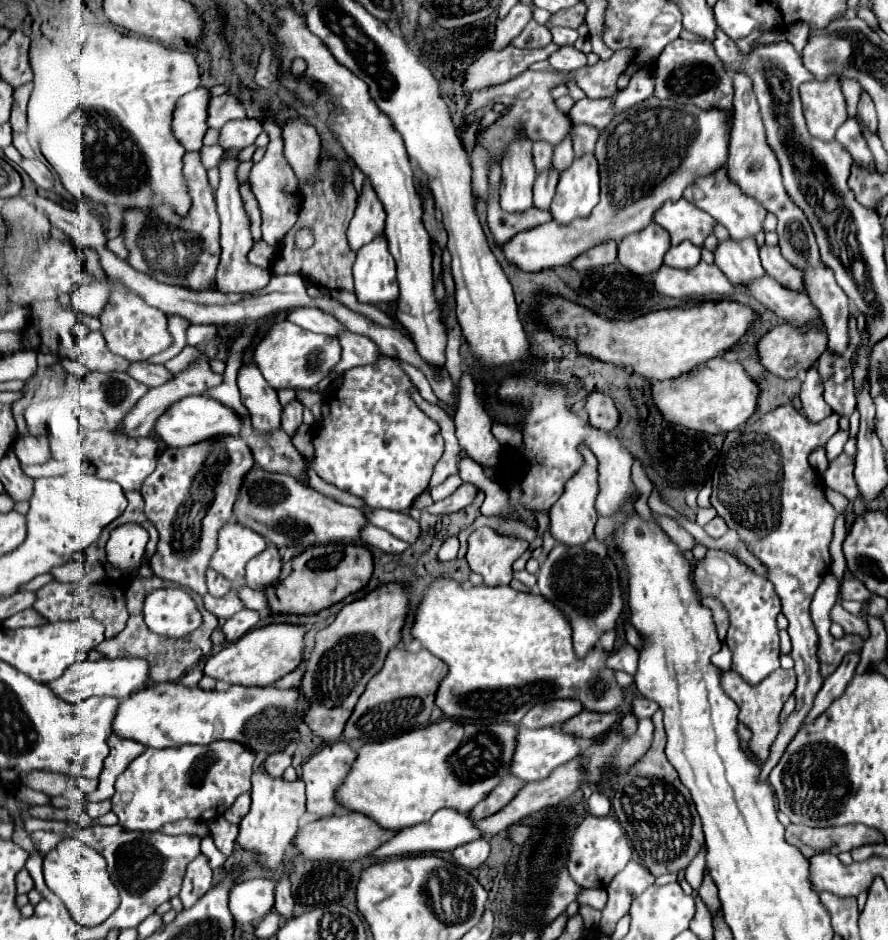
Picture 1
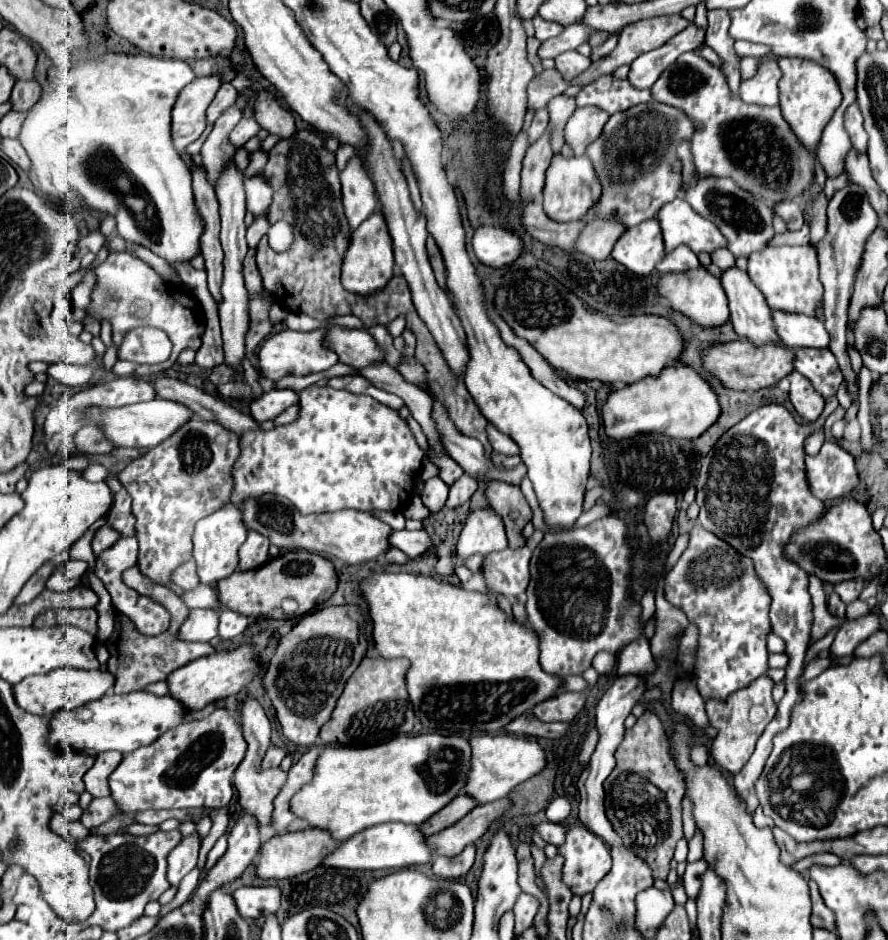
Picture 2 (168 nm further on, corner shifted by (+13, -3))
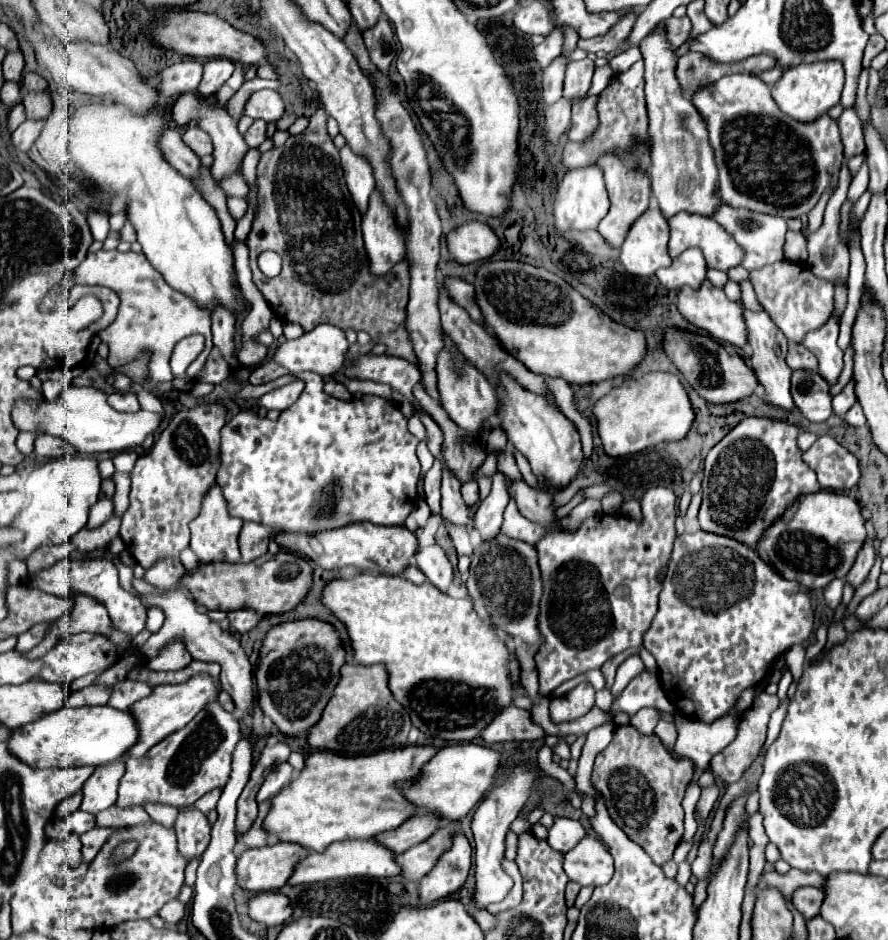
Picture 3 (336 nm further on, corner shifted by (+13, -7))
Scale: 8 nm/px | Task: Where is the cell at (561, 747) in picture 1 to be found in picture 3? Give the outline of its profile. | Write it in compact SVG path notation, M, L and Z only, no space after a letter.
M475 742L449 744L441 748L431 762L425 764L423 776L419 780L403 784L403 794L419 808L427 812L437 812L445 820L461 820L467 816L495 786L495 778L501 766L503 754L493 748L485 748Z

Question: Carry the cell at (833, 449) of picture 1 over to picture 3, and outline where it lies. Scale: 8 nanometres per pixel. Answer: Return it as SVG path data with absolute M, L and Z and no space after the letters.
M855 404L855 406L845 414L843 420L845 420L849 426L853 426L853 428L857 428L857 426L865 426L865 416L863 416L859 404Z

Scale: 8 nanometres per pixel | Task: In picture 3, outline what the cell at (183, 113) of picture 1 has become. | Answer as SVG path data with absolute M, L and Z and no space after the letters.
M209 60L205 62L205 68L203 68L203 80L197 88L197 94L199 96L213 96L225 82L227 78L233 74L235 70L235 64L231 60Z

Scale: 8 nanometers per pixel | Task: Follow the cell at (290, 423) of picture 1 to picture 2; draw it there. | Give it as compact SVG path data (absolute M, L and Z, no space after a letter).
M283 388L283 390L273 390L273 392L265 392L259 398L255 398L249 408L251 408L251 416L255 420L273 420L277 414L281 414L285 408L289 408L291 404L297 404L299 396L297 392Z

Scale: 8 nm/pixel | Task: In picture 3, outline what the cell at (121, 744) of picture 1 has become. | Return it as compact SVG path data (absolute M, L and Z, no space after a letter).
M123 760L97 766L95 772L87 778L87 784L83 786L81 810L97 814L113 806L117 802L117 786L123 776L123 768Z

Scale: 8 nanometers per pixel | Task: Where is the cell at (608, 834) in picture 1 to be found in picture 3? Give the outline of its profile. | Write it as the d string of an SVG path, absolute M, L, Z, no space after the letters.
M585 836L573 850L565 854L565 874L579 886L601 886L613 876L613 860L605 844L595 836Z

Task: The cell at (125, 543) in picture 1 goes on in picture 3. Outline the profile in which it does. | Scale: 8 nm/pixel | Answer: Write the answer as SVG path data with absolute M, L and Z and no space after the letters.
M101 498L99 504L95 504L95 506L91 508L87 528L89 528L89 530L95 530L95 528L103 526L111 516L113 516L113 502L111 502L109 498Z

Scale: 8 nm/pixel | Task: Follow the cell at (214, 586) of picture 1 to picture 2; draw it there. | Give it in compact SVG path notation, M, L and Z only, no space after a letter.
M189 560L187 564L181 564L179 568L175 568L175 576L171 576L171 582L175 586L179 586L181 590L191 590L191 588L199 586L199 576L195 572L195 562Z

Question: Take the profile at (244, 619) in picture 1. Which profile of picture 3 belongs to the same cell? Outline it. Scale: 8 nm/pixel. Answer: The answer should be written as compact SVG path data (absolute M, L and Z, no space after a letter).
M251 610L229 612L227 618L229 618L229 622L231 622L231 628L235 628L239 634L249 632L249 630L255 628L255 624L257 624L257 612L251 612Z

